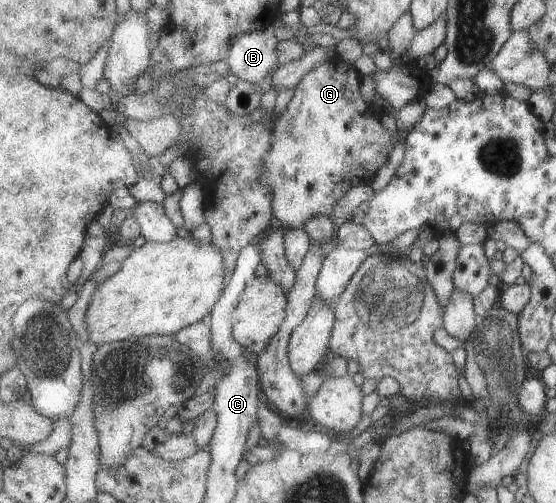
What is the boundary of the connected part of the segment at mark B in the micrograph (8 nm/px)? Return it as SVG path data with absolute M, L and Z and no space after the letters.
M272 24L267 30L239 33L230 43L231 55L228 65L239 79L260 83L274 67L279 67L278 37Z

